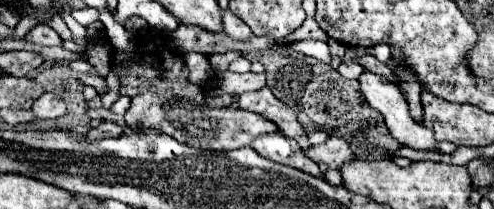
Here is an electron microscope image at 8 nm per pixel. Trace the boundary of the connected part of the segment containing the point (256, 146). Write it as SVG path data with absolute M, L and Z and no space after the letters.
M270 133L270 135L260 135L254 143L252 149L258 151L262 157L300 169L312 177L324 179L324 173L318 169L318 165L304 155L304 151L294 143L294 139L282 135L282 133Z

